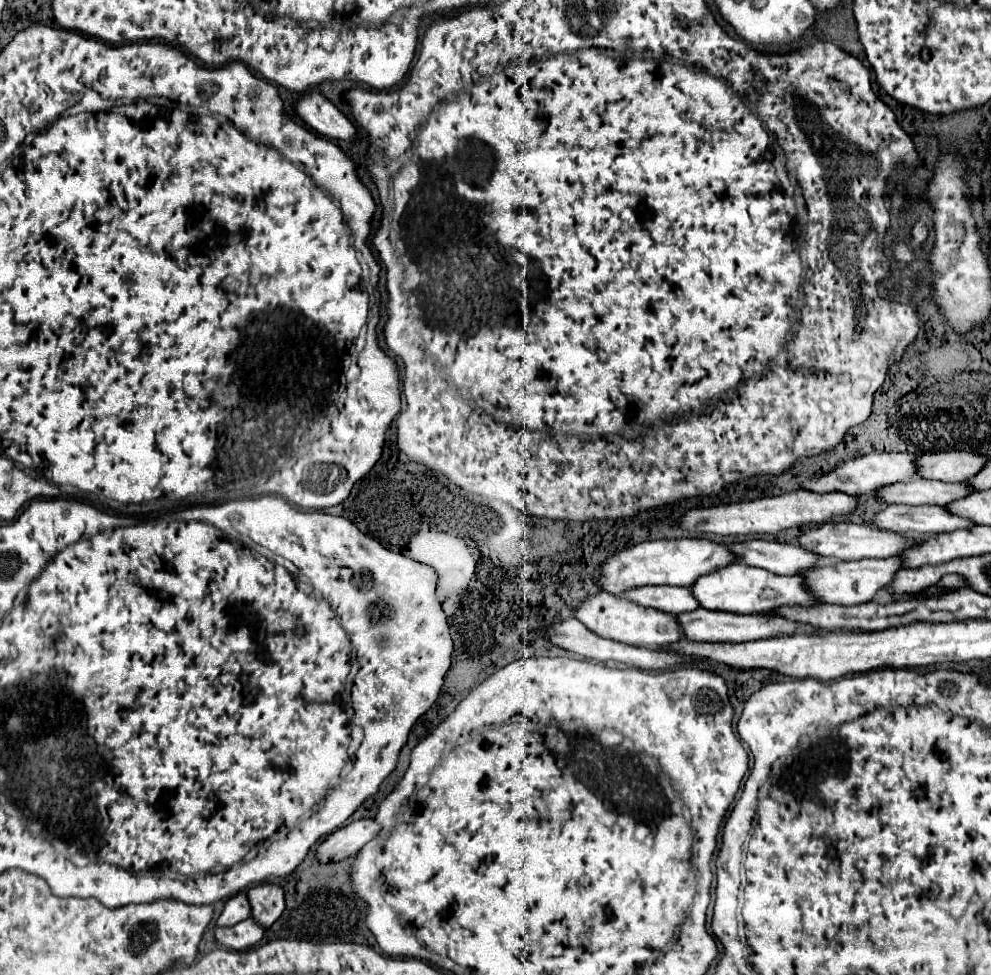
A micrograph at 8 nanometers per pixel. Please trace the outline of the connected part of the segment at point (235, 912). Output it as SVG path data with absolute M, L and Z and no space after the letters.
M235 894L225 902L225 908L217 920L217 926L235 926L241 920L251 918L251 904L247 902L247 894Z

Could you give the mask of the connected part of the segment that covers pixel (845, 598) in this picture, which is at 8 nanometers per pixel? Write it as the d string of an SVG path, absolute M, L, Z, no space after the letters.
M889 556L883 560L855 560L855 562L841 562L835 566L819 566L807 574L807 590L815 594L821 602L827 604L839 604L839 606L855 606L873 600L873 596L891 582L891 578L903 568L903 558Z

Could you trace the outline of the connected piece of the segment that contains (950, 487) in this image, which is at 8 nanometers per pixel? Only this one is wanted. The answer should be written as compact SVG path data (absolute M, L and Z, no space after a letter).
M911 478L909 482L897 482L891 486L879 488L875 494L883 498L889 504L937 504L937 506L947 506L959 498L965 498L969 492L967 486L959 484L947 484L939 480L927 480L927 478Z

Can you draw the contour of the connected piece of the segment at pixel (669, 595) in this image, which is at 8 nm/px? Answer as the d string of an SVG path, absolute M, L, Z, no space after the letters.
M643 586L635 590L627 590L623 592L623 596L635 604L653 606L657 610L665 610L671 614L683 614L701 608L699 602L691 598L691 590L679 586Z

